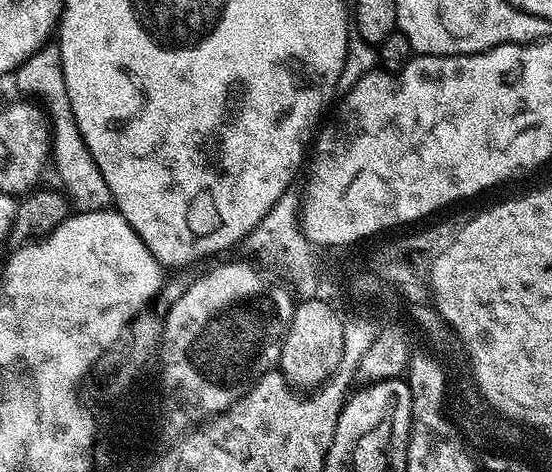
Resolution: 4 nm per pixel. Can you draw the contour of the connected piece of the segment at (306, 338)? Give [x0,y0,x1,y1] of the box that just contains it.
[278,299,346,390]

